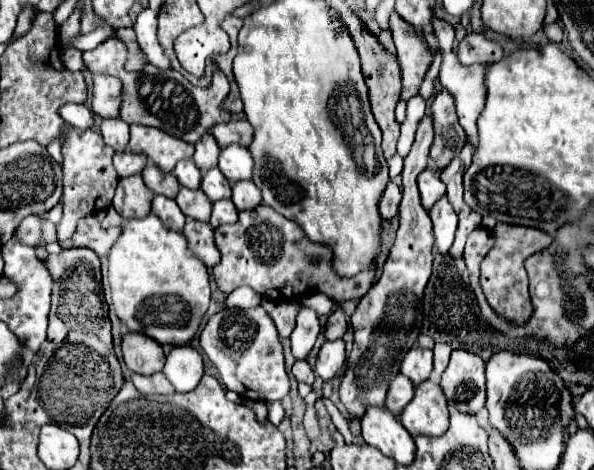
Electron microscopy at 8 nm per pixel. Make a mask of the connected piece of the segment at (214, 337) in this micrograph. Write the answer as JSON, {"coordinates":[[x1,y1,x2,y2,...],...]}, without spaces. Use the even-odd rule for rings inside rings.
{"coordinates":[[257,305,251,309,223,307,207,321,201,333,201,349,217,367,221,383,249,401,275,401,289,395,289,377,285,371,283,345,275,323,267,311]]}

